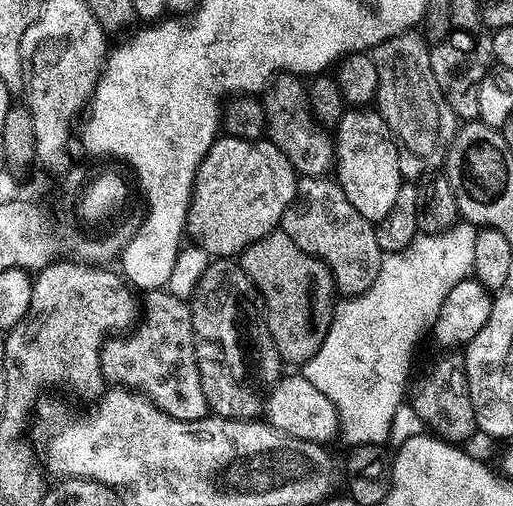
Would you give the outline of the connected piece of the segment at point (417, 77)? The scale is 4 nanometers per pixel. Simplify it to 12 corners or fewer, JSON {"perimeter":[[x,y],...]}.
{"perimeter":[[418,31],[375,45],[403,178],[441,170],[452,114]]}

